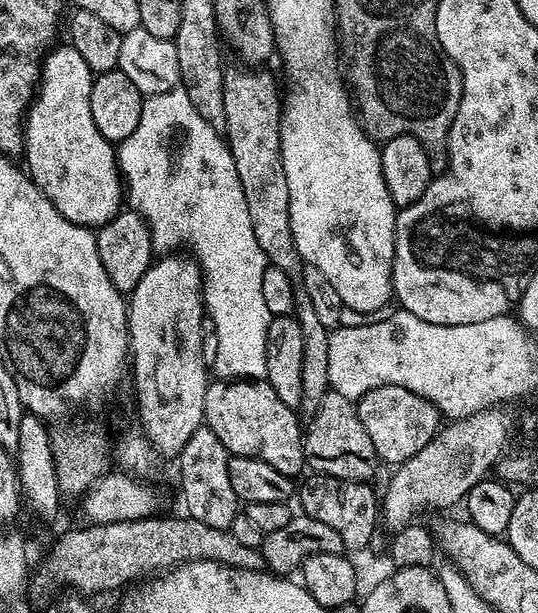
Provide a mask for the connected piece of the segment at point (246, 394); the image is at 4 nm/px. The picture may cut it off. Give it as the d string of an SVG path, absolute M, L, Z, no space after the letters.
M234 378L231 380L212 380L208 383L204 425L212 429L214 436L218 436L218 440L222 440L229 455L257 458L270 464L270 468L278 468L278 472L282 472L282 476L290 479L295 479L296 474L303 475L306 470L304 430L302 422L296 419L296 414L297 411L293 407L282 404L282 400L278 400L278 392L274 392L274 388L270 388L267 380Z

